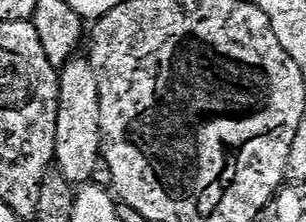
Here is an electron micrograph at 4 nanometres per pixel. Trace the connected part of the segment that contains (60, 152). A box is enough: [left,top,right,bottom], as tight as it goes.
[54,56,100,184]

